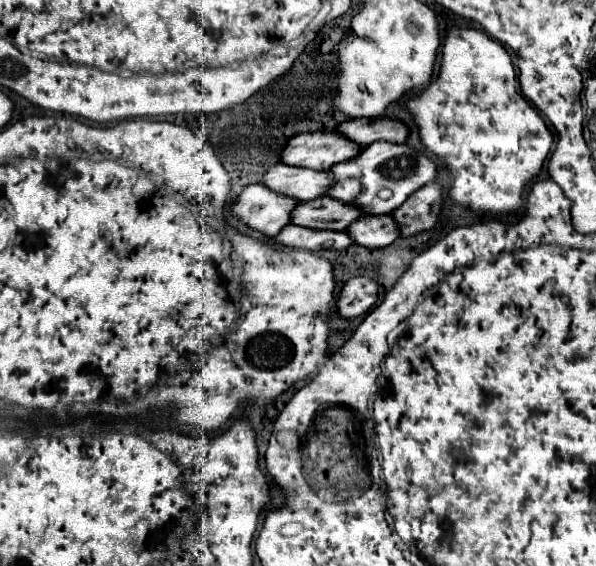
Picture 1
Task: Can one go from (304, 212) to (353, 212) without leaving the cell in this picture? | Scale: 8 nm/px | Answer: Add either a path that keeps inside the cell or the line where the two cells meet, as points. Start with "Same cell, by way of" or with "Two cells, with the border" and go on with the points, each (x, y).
Same cell, by way of (328, 213)

